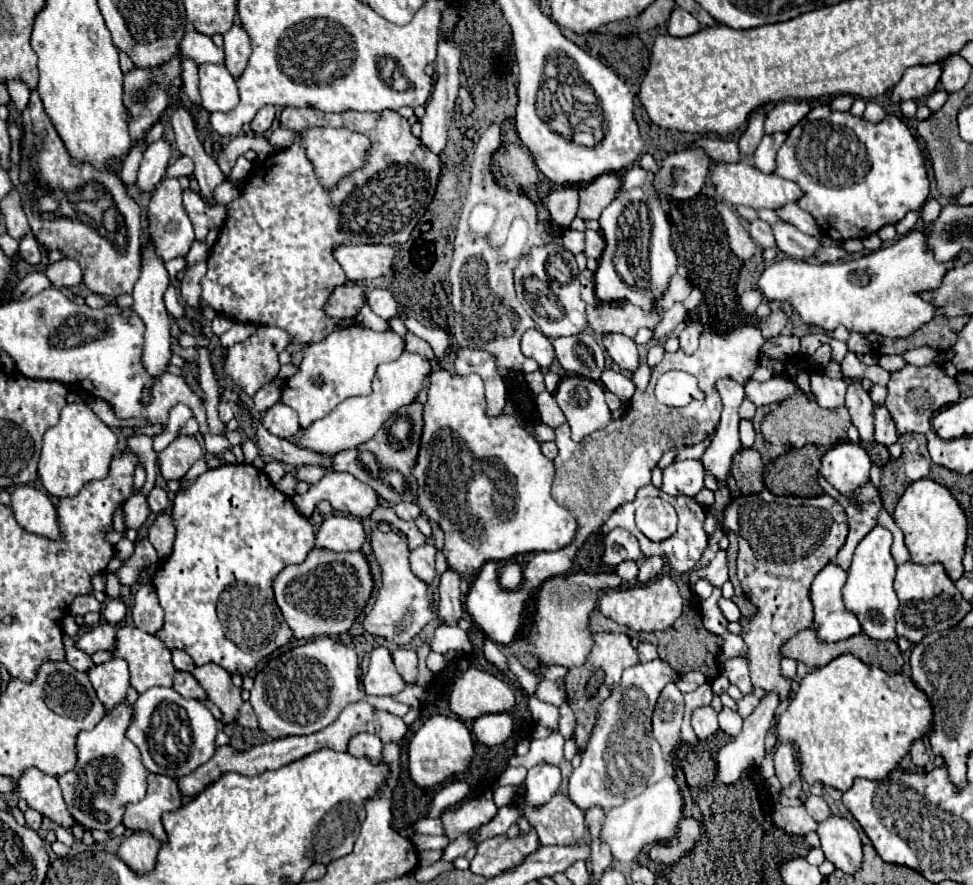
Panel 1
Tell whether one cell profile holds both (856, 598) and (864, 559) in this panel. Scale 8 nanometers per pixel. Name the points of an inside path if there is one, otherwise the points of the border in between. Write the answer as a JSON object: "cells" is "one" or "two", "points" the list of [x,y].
{"cells":"one","points":[[862,579]]}

